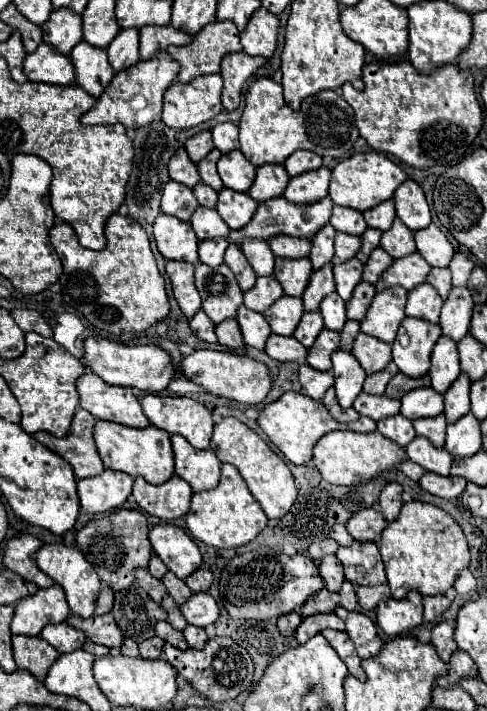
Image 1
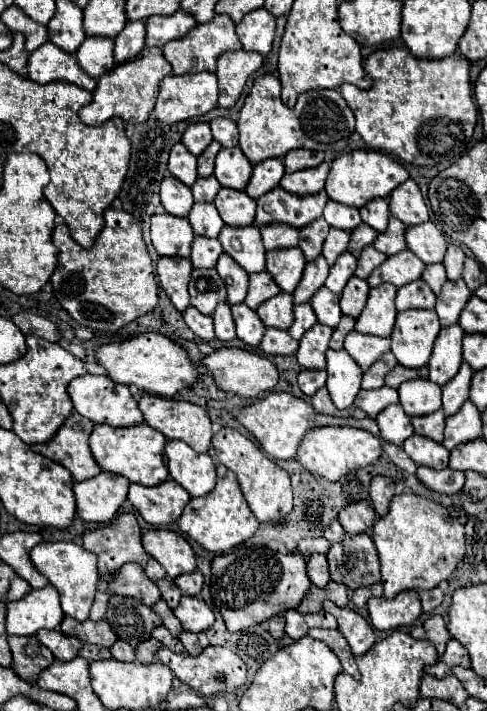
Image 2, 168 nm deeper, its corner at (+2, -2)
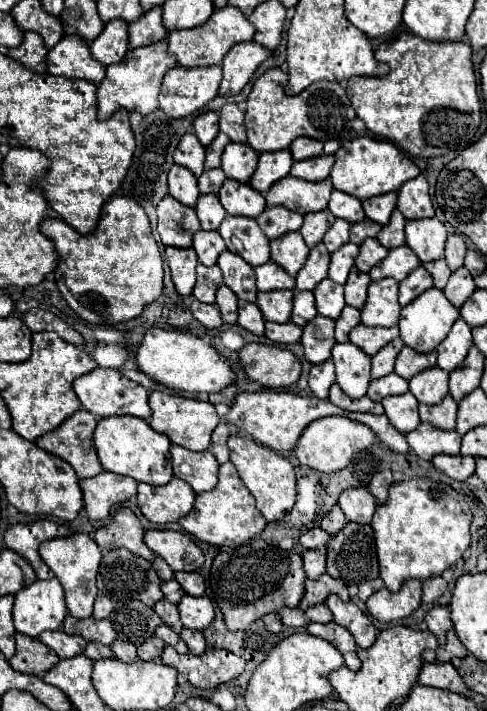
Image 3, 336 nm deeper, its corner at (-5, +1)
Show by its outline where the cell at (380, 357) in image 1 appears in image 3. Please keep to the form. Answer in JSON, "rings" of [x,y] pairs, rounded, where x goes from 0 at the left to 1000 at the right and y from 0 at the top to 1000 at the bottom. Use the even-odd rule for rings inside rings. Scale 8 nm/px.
{"rings":[[[735,456],[719,467],[719,481],[731,484],[739,492],[747,492],[764,504],[780,489],[789,489],[813,473],[817,473],[813,459],[805,459],[805,461],[760,461],[760,459]]]}

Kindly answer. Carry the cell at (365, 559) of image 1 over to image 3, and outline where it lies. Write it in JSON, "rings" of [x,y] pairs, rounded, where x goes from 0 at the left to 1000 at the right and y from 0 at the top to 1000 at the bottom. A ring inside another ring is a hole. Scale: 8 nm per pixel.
{"rings":[[[715,734],[674,762],[674,807],[706,821],[743,821],[776,813],[776,782],[764,740]]]}

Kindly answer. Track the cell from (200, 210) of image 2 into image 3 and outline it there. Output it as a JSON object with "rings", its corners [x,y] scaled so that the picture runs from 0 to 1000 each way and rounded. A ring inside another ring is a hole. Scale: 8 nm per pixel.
{"rings":[[[444,273],[411,276],[398,295],[415,312],[415,323],[448,323],[456,309],[468,304]]]}

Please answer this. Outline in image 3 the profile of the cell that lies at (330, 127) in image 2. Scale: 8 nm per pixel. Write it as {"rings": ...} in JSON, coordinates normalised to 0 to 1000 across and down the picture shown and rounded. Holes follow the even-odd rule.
{"rings":[[[559,96],[542,101],[517,121],[505,149],[505,180],[509,180],[509,205],[517,205],[530,217],[587,211],[595,203],[616,194],[645,194],[657,200],[694,197],[710,200],[723,188],[723,172],[731,169],[731,158],[723,152],[710,127],[694,115],[649,115],[620,127],[612,135],[583,132],[587,101],[575,96]]]}

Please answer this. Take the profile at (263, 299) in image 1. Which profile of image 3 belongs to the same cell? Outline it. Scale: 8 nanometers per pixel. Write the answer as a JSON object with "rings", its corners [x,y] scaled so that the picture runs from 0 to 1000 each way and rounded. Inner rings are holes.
{"rings":[[[550,368],[550,371],[538,371],[538,374],[526,377],[526,405],[538,408],[538,411],[571,408],[571,405],[600,408],[604,405],[604,391],[591,388],[583,383],[583,377],[575,377],[571,371]]]}

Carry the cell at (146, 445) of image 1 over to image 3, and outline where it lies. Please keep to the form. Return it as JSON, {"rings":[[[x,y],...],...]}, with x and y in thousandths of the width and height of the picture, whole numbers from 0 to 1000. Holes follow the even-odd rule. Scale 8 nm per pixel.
{"rings":[[[230,585],[201,594],[193,608],[193,627],[205,644],[205,653],[222,664],[271,669],[283,678],[300,678],[308,684],[337,684],[353,675],[353,653],[341,647],[349,641],[349,619],[345,613],[316,608],[316,602],[292,591],[271,585]]]}

